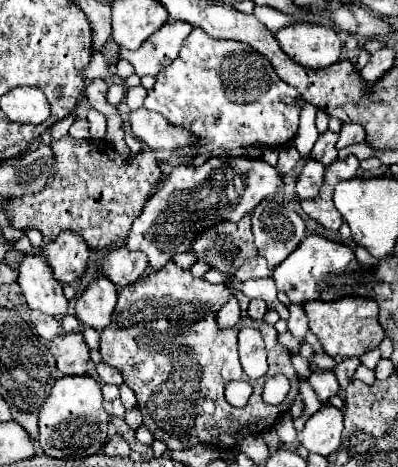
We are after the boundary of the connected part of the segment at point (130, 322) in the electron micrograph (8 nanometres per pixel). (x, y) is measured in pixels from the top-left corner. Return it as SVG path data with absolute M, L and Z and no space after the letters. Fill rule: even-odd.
M173 262L163 270L121 288L111 324L101 330L99 352L103 362L123 374L125 384L137 396L143 426L147 426L153 438L161 440L167 450L187 450L197 444L231 450L235 444L241 444L247 434L257 434L273 426L279 410L265 404L261 398L265 380L271 375L283 374L289 378L291 390L287 394L287 408L291 408L299 392L299 380L289 360L291 356L277 344L277 330L271 324L255 322L247 316L247 304L249 298L243 292L231 292L223 284L197 280L189 270L183 270ZM231 296L241 304L241 320L233 328L219 328L215 324L215 312L227 304ZM243 326L257 326L265 340L271 342L268 372L259 380L253 380L243 372L237 356L237 334ZM233 380L245 380L253 388L253 394L243 408L235 408L225 400L225 384Z

